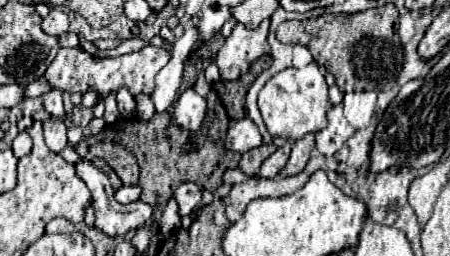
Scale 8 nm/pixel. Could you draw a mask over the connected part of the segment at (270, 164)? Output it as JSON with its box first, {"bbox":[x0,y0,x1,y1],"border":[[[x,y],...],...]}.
{"bbox":[259,141,291,179],"border":[[[287,141],[285,145],[281,145],[273,155],[269,155],[269,157],[263,161],[261,171],[259,171],[259,177],[263,177],[263,179],[273,179],[273,177],[285,167],[285,163],[287,163],[287,159],[289,159],[289,153],[291,153],[291,143]]]}

